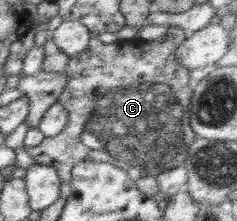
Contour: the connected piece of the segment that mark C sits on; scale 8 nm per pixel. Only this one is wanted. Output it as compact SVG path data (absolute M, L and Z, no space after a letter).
M174 27L168 28L165 38L158 42L146 42L135 36L133 39L118 40L112 44L106 44L98 38L91 38L88 48L84 52L70 57L64 70L65 76L68 76L68 84L66 84L64 92L60 94L60 98L57 101L67 110L69 117L66 126L56 136L44 137L44 140L38 146L25 147L26 152L34 158L36 163L51 166L57 170L60 177L60 197L67 199L72 193L71 170L75 164L82 160L90 159L108 162L126 171L127 175L134 180L142 177L157 176L158 173L166 172L168 169L173 169L183 164L186 160L187 148L190 148L191 142L196 137L195 132L190 128L190 103L192 96L194 96L194 87L198 84L198 82L190 78L189 68L178 64L175 59L176 49L185 38L186 33L183 32L183 29Z

